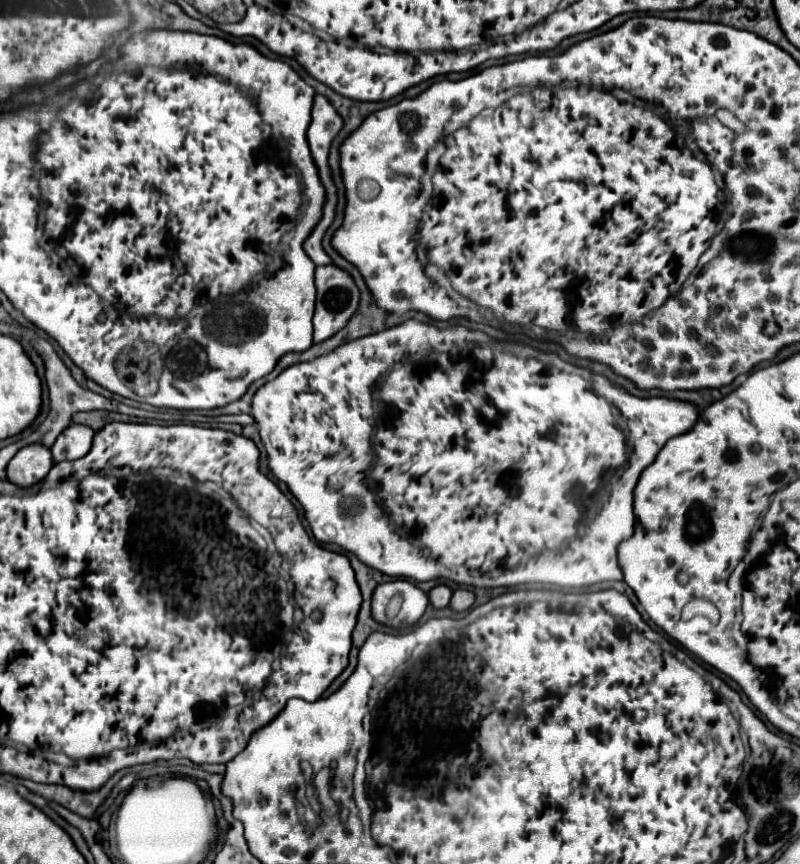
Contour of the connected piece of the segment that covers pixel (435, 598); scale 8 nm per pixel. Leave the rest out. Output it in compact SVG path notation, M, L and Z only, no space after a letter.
M437 585L435 589L431 589L431 593L429 593L429 601L431 601L431 605L433 607L447 607L449 605L449 601L451 601L451 595L453 595L453 591L447 587L447 585Z

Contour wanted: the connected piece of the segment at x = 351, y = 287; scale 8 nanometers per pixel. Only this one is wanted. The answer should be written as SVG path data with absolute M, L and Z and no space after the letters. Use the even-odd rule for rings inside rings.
M335 265L317 267L315 285L317 301L313 315L313 341L321 343L347 325L357 309L359 289L353 279Z

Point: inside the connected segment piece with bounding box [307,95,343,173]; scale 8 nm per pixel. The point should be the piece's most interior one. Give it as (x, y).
(325, 122)

